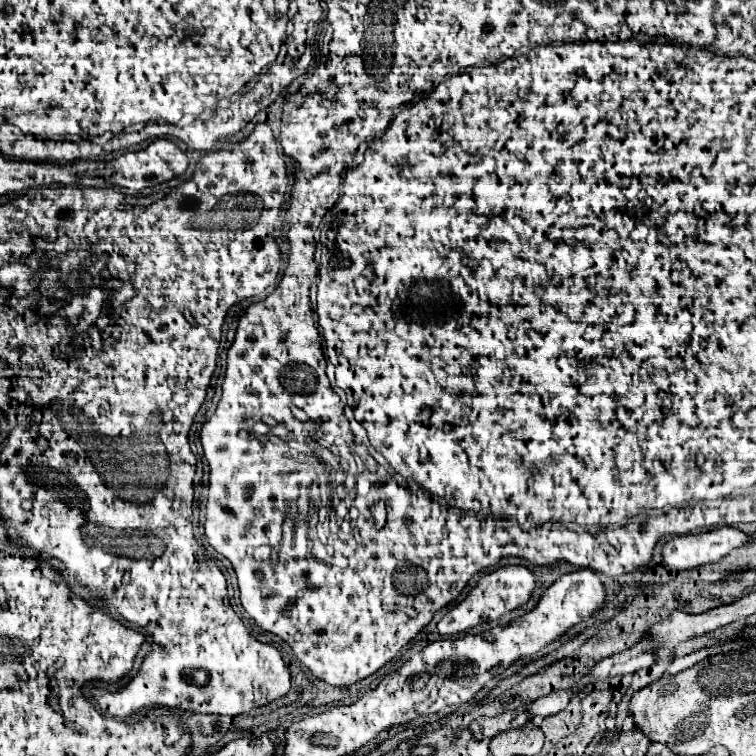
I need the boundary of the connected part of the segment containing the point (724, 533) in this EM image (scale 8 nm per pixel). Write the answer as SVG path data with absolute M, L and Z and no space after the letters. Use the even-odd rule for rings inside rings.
M724 526L710 532L692 536L676 536L666 542L662 556L674 570L698 570L706 564L714 564L730 550L742 548L750 542L750 536L738 528Z

